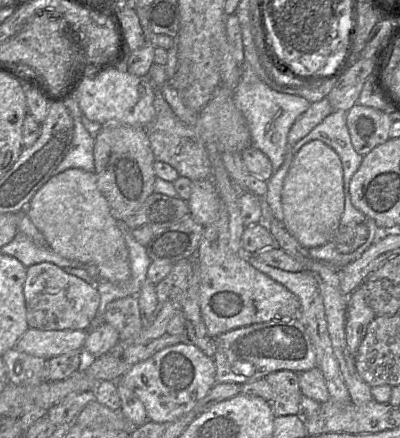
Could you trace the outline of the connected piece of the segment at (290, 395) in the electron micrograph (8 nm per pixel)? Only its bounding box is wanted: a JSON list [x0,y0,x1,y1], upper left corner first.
[265,370,302,417]

